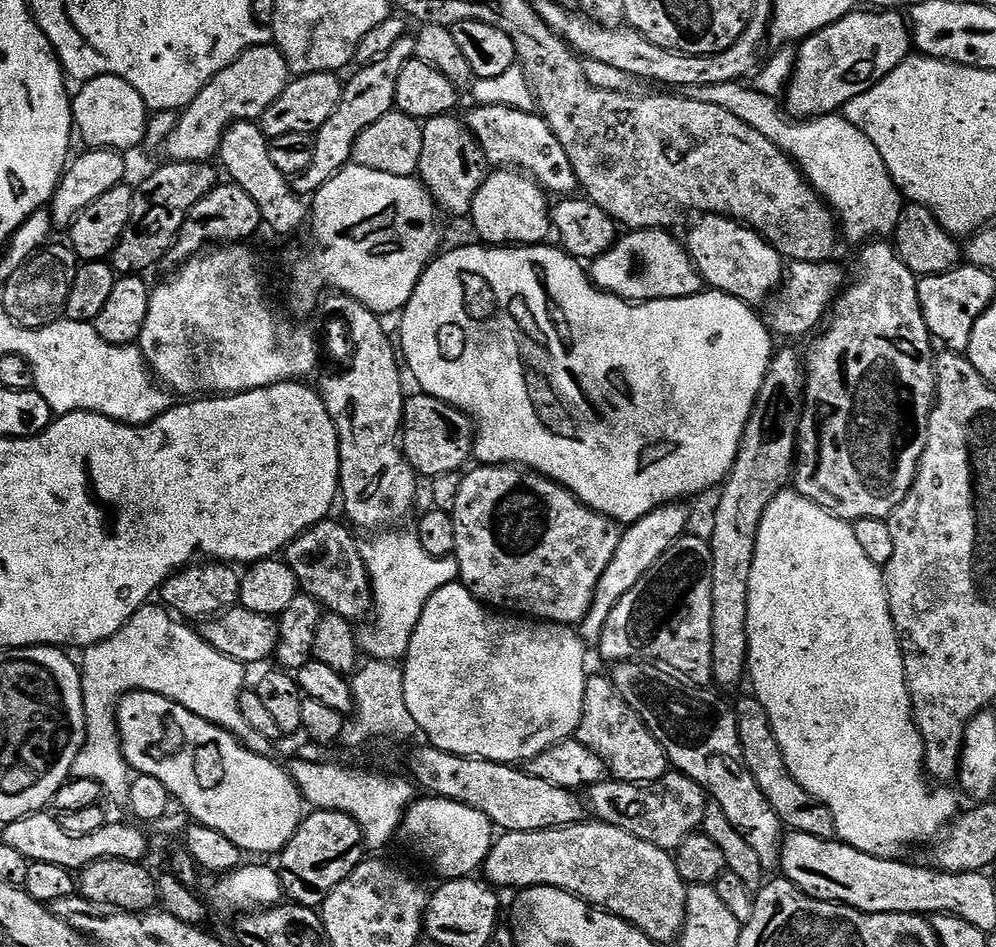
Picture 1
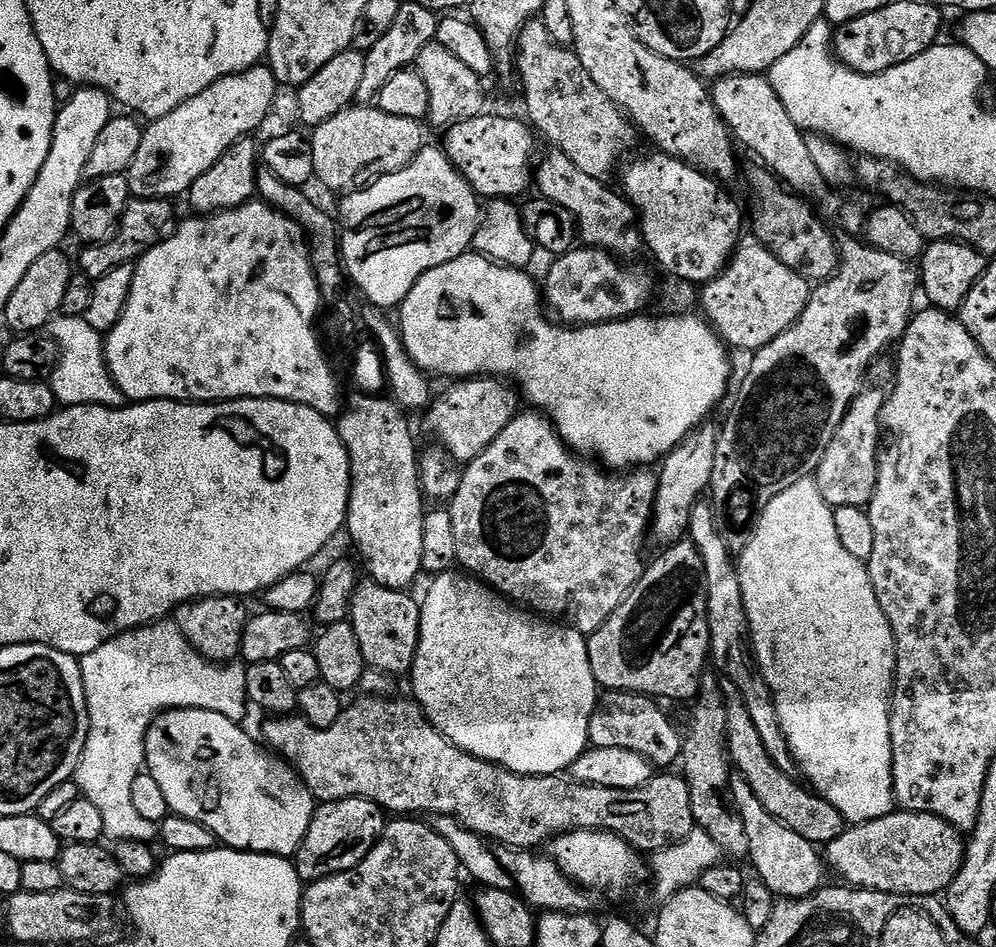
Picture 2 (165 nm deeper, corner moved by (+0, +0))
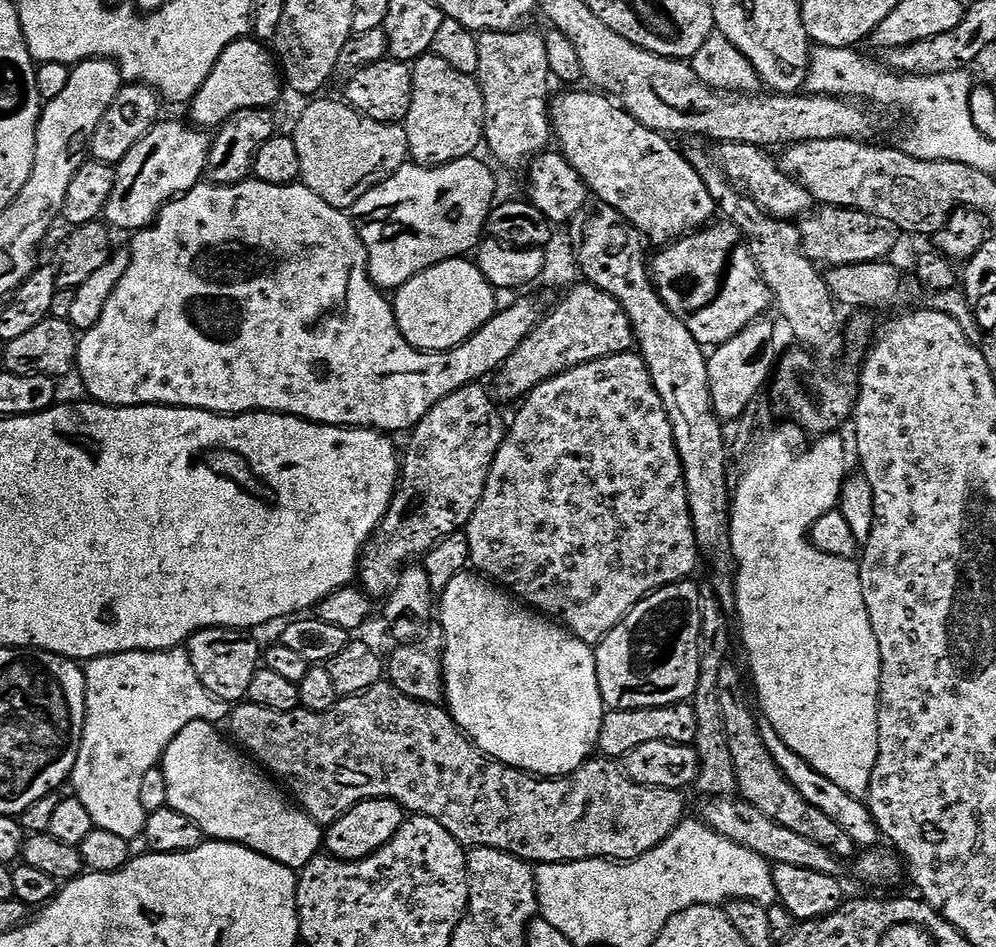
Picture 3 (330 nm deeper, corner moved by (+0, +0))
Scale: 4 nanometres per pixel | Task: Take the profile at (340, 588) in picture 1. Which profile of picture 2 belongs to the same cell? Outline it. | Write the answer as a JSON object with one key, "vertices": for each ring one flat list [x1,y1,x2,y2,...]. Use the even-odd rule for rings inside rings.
{"vertices":[[370,578,361,579,356,586,356,593,348,611,348,620,352,625,354,634,358,634,358,646,362,646,362,658,369,669,384,672,388,676,407,677,414,666,414,658,418,654,420,641,420,606,421,601,416,600,407,591,399,588,387,588]]}

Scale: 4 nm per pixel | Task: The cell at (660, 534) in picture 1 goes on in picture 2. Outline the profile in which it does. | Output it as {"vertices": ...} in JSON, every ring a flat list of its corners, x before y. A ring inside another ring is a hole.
{"vertices":[[712,422,701,424,676,449,668,453,659,465,650,532,655,539,657,536,661,540,661,545,678,544,688,536,690,516,694,514,696,505,705,499,712,482,717,435,717,425,712,425]]}

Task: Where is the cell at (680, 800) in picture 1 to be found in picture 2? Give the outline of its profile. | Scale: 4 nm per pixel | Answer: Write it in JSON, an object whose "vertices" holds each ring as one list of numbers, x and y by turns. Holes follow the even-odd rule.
{"vertices":[[365,695,357,704,349,708,347,705,341,711,338,722,329,728,315,728,310,726,310,722,292,714,265,719,268,720,264,724,267,747,295,769,317,801,361,796,388,814,423,814,428,818,452,816,466,831,489,842,505,844,507,848,536,850,539,844,547,845,567,832,610,832,641,853,655,854,682,842,682,838,689,836,696,828,696,819,690,810,690,790,683,775,656,774,649,784,638,790,610,790,602,786,578,784,563,775,518,776,515,772,503,771,494,764,487,764,485,760,455,748,428,721,428,715,419,704,411,699,396,699]]}

